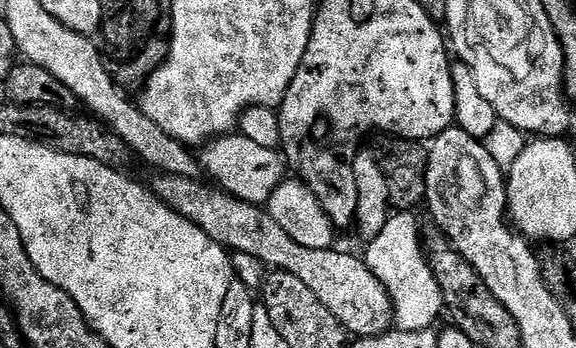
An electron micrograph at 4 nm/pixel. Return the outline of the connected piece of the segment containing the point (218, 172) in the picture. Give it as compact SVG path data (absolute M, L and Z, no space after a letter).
M231 133L211 139L201 151L201 170L205 174L207 171L221 190L229 195L235 195L245 203L269 204L272 193L288 175L288 164L278 151L263 149L261 145L248 141L248 137L244 137L241 133Z

